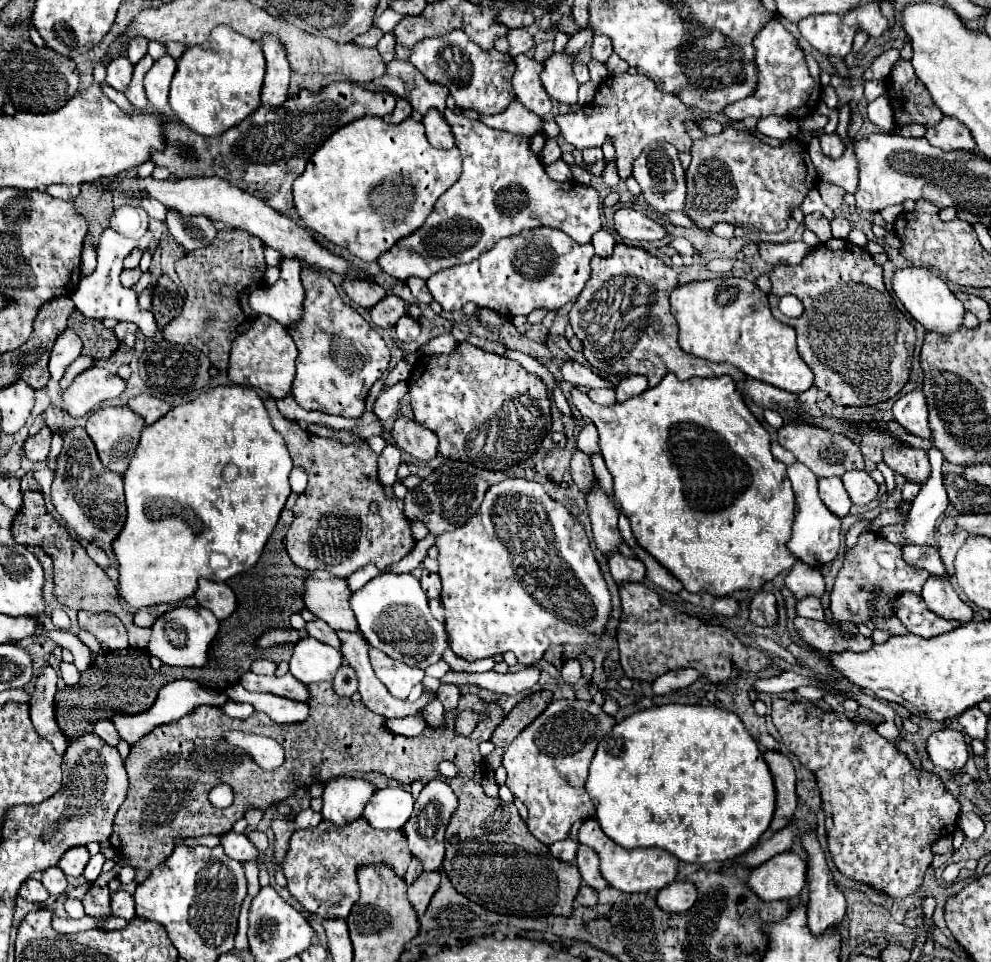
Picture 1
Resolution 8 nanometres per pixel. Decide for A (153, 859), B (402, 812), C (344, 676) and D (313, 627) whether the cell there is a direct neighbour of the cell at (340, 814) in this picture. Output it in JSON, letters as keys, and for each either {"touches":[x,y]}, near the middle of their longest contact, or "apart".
{"A":{"touches":[342,776]},"B":{"touches":[367,803]},"C":"apart","D":"apart"}

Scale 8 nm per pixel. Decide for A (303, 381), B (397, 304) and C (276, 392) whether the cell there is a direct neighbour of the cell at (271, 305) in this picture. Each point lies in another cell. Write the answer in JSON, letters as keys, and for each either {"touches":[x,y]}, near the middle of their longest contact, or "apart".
{"A":{"touches":[302,300]},"B":"apart","C":{"touches":[273,318]}}

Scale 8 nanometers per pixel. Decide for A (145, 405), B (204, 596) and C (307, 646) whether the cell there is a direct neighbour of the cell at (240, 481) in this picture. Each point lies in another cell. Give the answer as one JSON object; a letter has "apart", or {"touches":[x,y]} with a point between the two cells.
{"A":{"touches":[160,418]},"B":{"touches":[207,578]},"C":"apart"}

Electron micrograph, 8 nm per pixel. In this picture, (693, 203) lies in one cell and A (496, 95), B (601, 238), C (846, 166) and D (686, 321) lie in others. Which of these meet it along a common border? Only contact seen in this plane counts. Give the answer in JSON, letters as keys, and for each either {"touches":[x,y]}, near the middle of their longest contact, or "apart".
{"A":"apart","B":"apart","C":{"touches":[812,161]},"D":"apart"}

